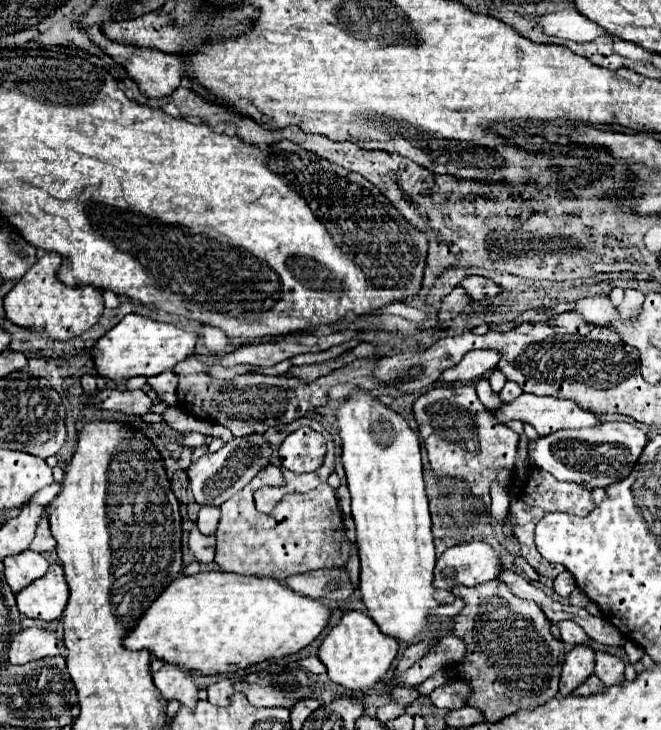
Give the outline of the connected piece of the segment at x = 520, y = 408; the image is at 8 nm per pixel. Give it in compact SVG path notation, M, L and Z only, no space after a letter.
M521 394L509 404L501 404L499 408L491 410L491 414L499 420L499 424L507 424L511 420L519 420L523 424L529 424L537 430L539 436L553 434L563 428L585 428L585 426L595 426L599 424L597 414L583 412L577 404L571 404L571 400L555 400L551 396L535 396L535 394Z

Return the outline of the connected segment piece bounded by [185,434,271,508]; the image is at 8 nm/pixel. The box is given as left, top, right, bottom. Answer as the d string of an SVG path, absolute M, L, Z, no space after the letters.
M251 434L247 438L245 436L233 438L215 454L203 454L197 462L185 468L185 474L187 474L187 480L191 484L197 504L201 506L211 504L219 508L223 500L229 500L235 492L239 492L245 484L249 484L251 478L257 476L259 470L269 464L269 458L271 458L271 446L263 440L261 434Z

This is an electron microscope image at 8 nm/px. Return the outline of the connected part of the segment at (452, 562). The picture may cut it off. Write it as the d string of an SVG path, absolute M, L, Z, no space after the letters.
M479 540L469 542L469 544L457 544L447 548L441 558L437 560L435 566L435 580L433 586L435 588L445 588L451 590L455 584L463 584L463 586L477 586L481 582L489 582L493 578L497 578L499 570L503 568L503 558L501 552L495 550L489 544L479 544Z

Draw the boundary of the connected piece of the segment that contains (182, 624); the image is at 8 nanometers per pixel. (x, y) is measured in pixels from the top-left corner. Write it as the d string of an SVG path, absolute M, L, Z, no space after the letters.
M211 570L173 580L163 590L159 600L155 600L155 604L143 612L135 628L123 638L123 644L129 650L149 650L159 660L175 664L195 676L217 676L227 674L227 664L243 670L271 658L283 658L299 652L323 632L329 616L331 612L321 602L291 592L279 580Z

